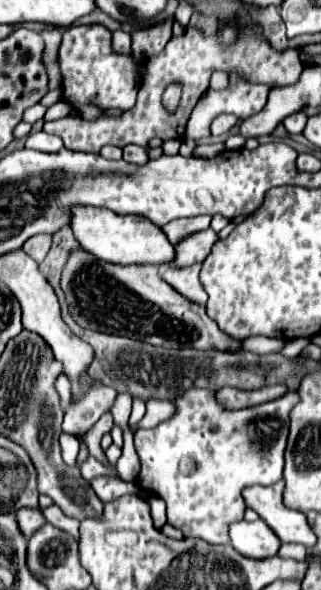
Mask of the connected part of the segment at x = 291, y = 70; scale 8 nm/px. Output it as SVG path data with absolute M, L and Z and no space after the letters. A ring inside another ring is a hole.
M240 20L240 24L246 36L242 36L242 40L234 40L234 48L222 48L220 26L214 34L206 34L196 26L186 26L180 36L170 38L166 48L158 56L144 62L142 84L134 108L122 112L120 116L100 116L96 120L84 120L82 116L66 116L62 120L46 122L44 130L48 134L60 136L64 148L76 152L100 152L100 148L106 144L118 148L124 148L126 144L138 144L142 148L148 148L148 142L152 138L162 138L162 140L184 138L186 120L190 118L190 112L194 110L200 96L208 90L212 70L224 70L224 72L240 70L242 76L246 76L250 82L268 84L272 88L298 82L302 72L298 50L290 48L286 52L274 52L274 48L270 48L270 44L266 44L266 40L262 40L262 36L254 32L254 28L246 28L246 20ZM170 82L184 84L184 96L176 114L168 114L166 108L162 106L162 92Z

